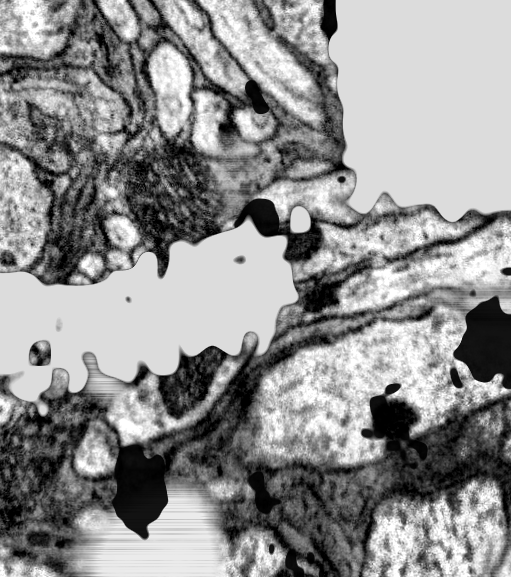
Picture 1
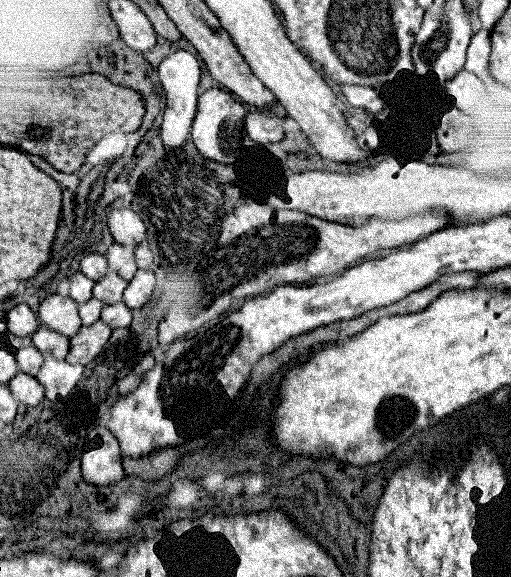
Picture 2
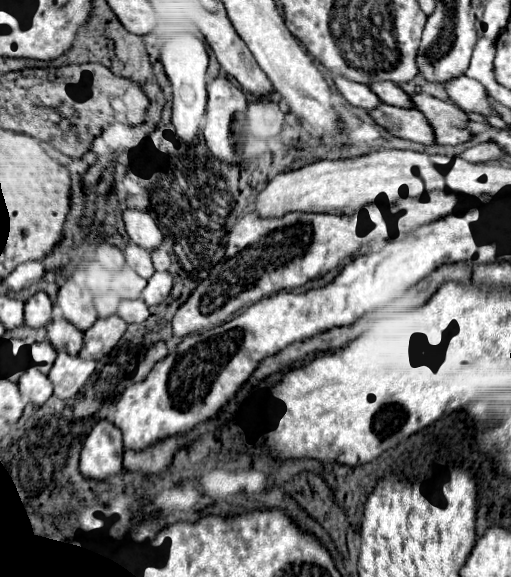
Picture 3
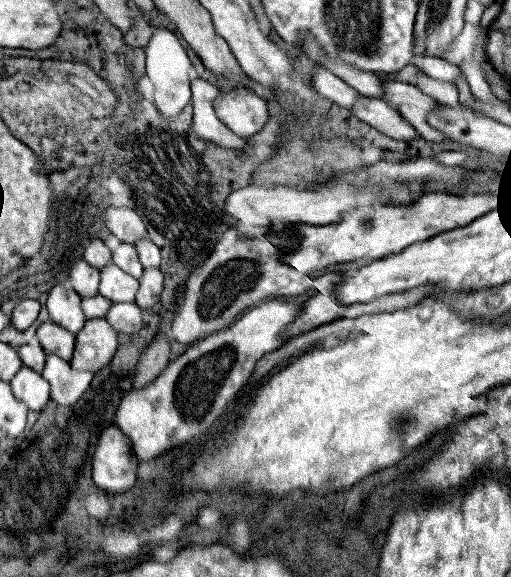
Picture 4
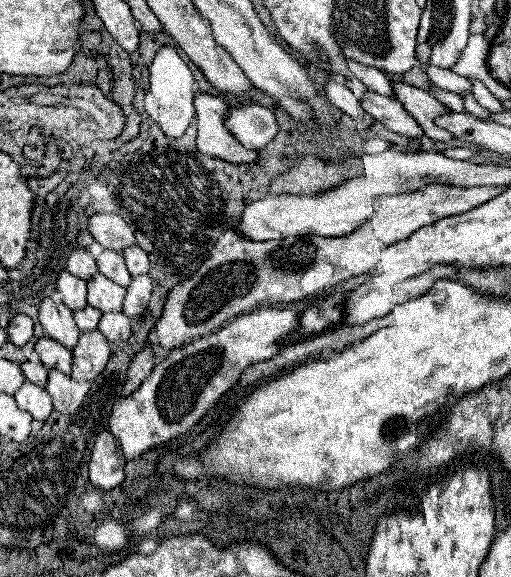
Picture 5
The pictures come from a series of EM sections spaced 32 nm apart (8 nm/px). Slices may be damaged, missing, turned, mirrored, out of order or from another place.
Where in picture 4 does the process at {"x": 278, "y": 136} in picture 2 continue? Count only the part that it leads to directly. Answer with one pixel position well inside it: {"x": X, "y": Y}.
{"x": 244, "y": 113}

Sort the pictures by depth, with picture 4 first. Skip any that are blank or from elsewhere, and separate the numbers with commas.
4, 5, 1, 3, 2

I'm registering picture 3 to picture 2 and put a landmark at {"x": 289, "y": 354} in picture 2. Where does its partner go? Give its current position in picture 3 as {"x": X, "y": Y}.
{"x": 293, "y": 359}

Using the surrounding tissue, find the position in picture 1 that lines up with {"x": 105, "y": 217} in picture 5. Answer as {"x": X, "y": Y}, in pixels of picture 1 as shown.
{"x": 113, "y": 217}

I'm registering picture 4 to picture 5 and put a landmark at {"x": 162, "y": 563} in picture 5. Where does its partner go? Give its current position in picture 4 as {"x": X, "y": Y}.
{"x": 183, "y": 571}

